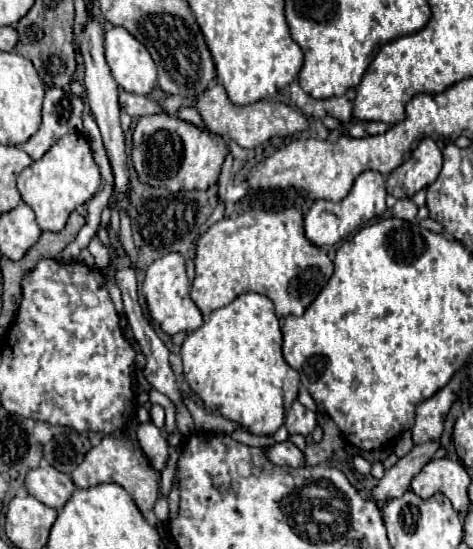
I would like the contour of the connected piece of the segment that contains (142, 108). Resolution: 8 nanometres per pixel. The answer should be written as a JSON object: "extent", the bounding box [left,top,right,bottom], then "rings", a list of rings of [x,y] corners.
{"extent":[120,89,166,119],"rings":[[[120,89],[120,107],[132,117],[132,119],[138,119],[138,117],[144,117],[144,115],[156,115],[156,113],[166,113],[164,107],[150,99],[150,97],[144,97],[144,95],[136,95],[136,93],[128,93],[124,89]]]}

